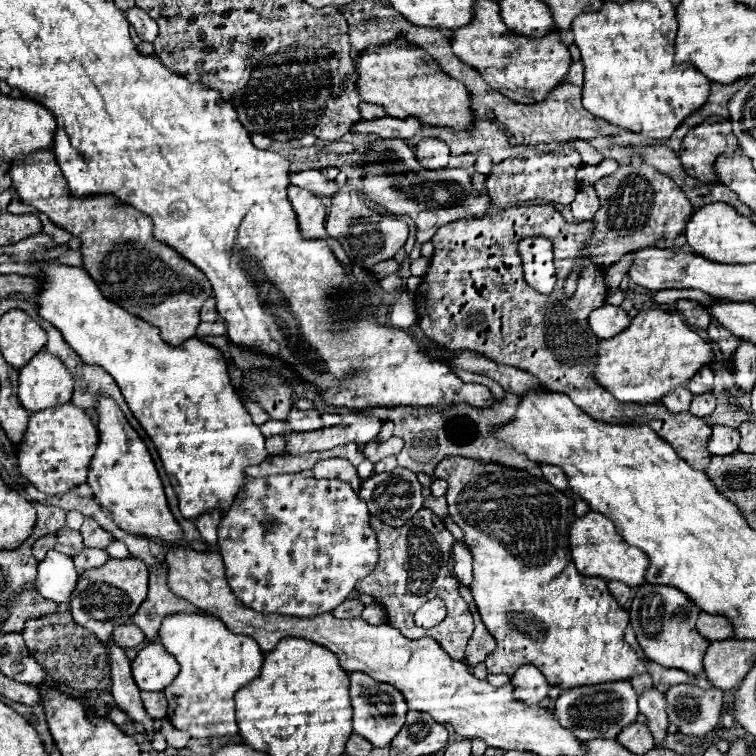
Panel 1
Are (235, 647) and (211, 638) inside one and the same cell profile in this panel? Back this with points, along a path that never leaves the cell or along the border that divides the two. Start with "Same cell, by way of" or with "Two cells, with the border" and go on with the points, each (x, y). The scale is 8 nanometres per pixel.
Same cell, by way of (223, 635)

